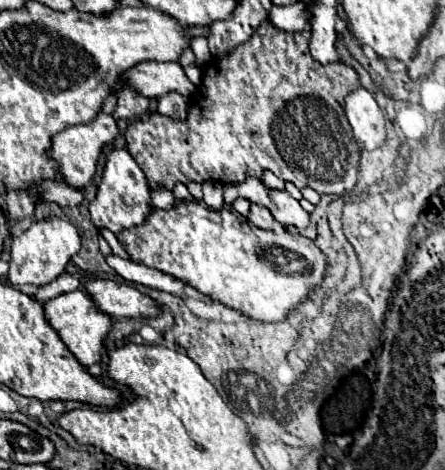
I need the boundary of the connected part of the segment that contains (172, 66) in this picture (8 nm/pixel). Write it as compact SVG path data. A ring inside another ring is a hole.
M146 61L130 69L126 75L126 85L134 87L144 97L162 97L170 91L176 91L184 97L190 97L196 91L196 85L186 77L184 67L176 61L158 63Z

